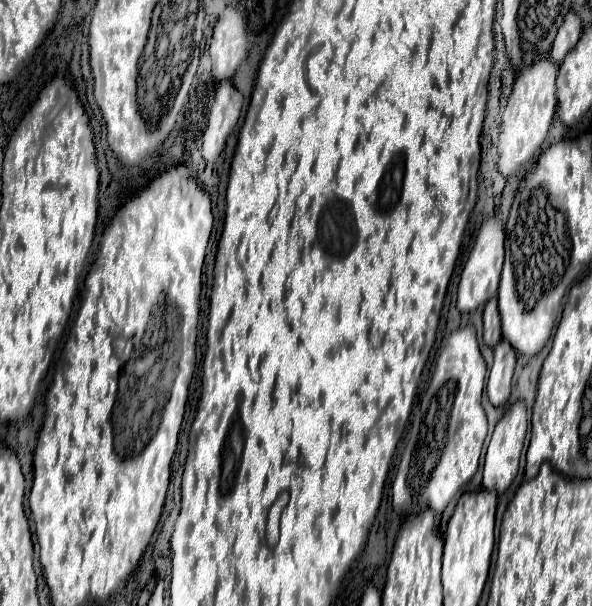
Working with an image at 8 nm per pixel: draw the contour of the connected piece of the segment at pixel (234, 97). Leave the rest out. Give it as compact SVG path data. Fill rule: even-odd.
M222 81L216 89L216 99L210 111L208 127L204 131L202 155L206 161L216 161L224 151L228 135L234 131L242 111L242 93L232 81Z

